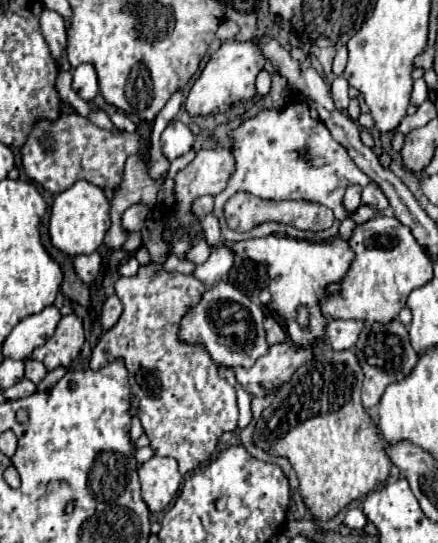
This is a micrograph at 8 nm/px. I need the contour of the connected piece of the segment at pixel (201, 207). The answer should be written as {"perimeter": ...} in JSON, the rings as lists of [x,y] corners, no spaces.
{"perimeter":[[[206,195],[206,197],[200,197],[200,199],[194,201],[192,211],[202,219],[202,217],[212,212],[212,207],[214,207],[214,197],[212,195]]]}

